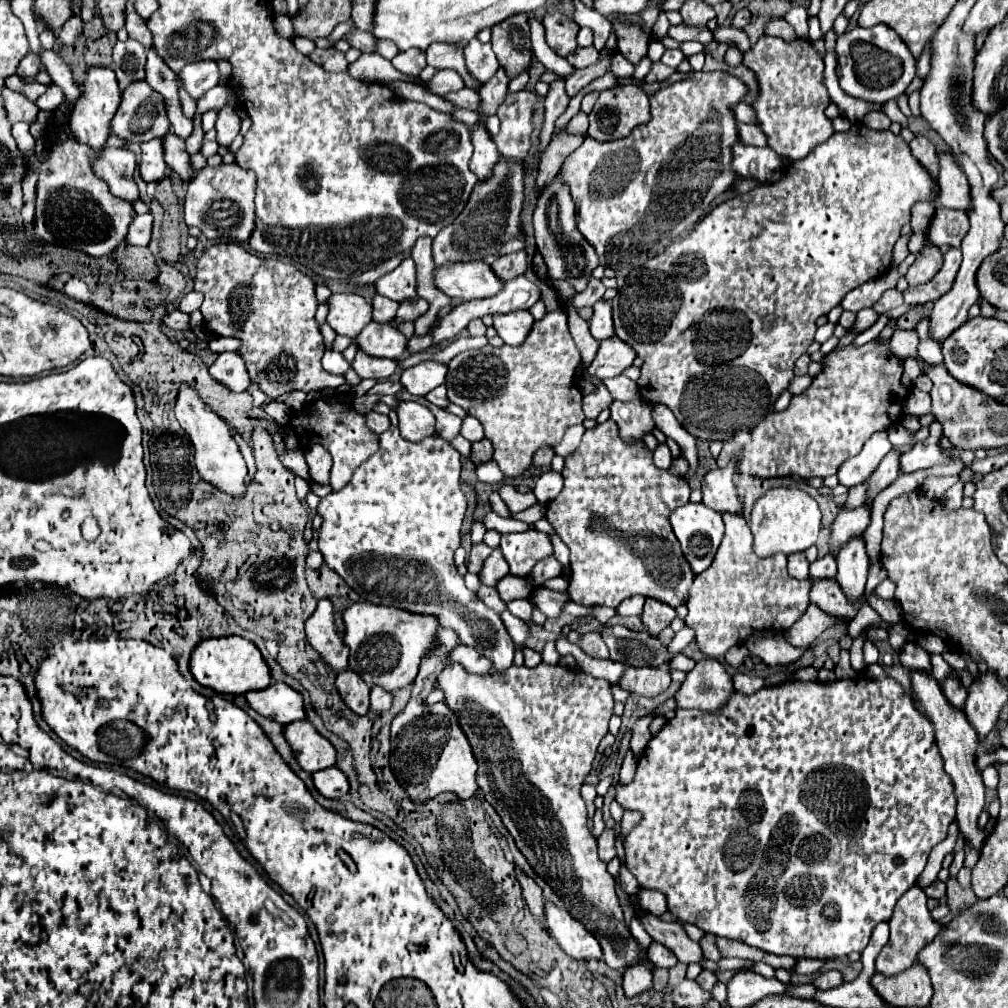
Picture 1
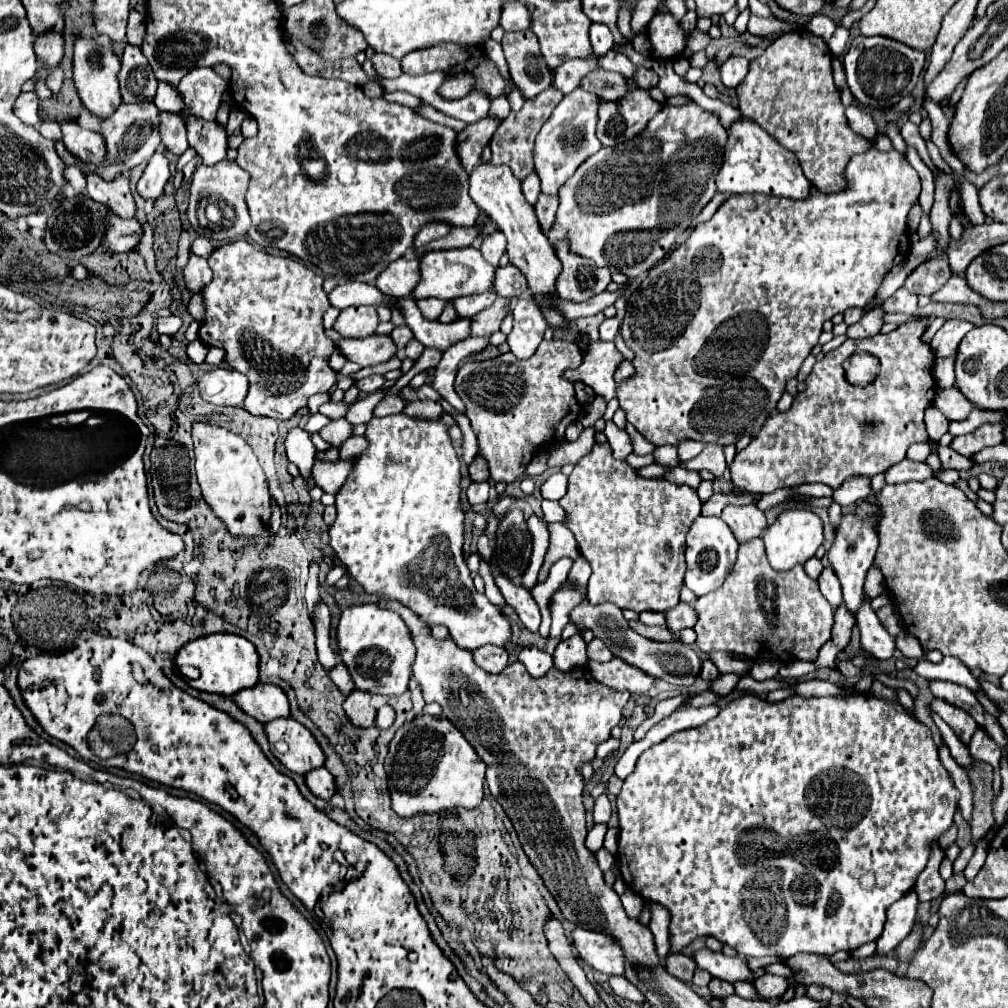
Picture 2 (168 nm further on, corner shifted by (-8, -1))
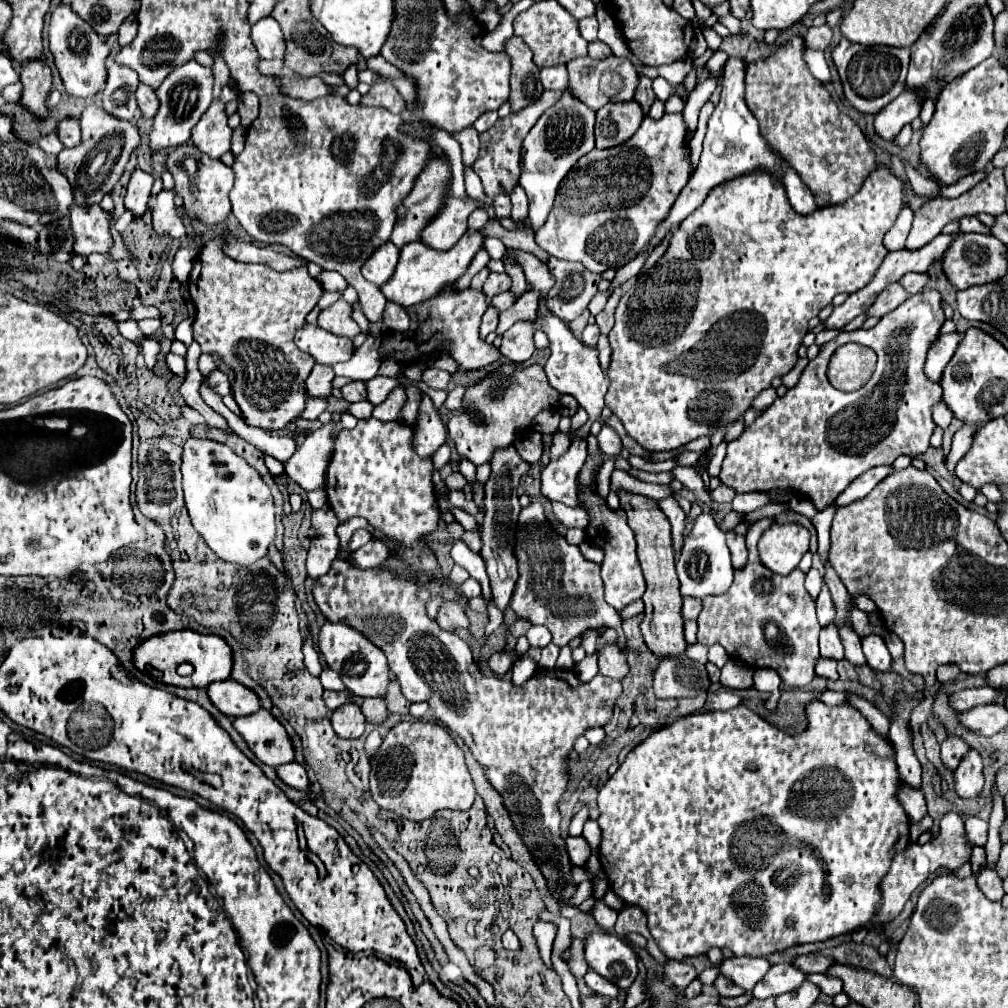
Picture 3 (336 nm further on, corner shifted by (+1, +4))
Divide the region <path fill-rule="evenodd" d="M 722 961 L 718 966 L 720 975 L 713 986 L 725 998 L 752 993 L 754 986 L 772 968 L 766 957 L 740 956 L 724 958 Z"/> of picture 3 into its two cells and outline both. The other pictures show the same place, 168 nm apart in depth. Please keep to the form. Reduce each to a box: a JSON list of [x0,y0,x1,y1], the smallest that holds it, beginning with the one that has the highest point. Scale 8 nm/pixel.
[[718,956,772,993],[713,975,746,998]]

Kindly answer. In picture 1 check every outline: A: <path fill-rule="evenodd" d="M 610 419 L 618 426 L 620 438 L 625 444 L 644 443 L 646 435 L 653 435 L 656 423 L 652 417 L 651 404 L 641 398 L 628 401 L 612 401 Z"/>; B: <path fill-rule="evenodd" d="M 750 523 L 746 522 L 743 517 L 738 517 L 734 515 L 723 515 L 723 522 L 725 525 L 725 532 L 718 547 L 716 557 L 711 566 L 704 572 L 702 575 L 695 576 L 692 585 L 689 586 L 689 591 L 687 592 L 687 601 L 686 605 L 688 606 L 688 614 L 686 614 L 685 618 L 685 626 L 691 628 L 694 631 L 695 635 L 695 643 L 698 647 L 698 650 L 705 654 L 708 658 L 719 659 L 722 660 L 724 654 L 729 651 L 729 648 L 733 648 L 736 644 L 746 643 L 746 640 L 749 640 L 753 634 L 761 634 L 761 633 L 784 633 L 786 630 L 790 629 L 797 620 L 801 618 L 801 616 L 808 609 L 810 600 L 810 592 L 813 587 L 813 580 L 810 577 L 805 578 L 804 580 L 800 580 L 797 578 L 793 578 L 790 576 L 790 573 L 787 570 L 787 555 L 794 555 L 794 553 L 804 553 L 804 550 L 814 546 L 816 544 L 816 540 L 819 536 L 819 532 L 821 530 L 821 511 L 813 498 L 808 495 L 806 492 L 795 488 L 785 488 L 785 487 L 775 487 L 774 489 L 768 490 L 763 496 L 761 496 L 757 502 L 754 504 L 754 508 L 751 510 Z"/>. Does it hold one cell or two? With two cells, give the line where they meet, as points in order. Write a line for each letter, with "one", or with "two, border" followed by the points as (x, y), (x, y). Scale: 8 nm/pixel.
A: one
B: two, border (749, 524), (753, 550), (761, 558), (768, 558), (779, 553), (786, 555)

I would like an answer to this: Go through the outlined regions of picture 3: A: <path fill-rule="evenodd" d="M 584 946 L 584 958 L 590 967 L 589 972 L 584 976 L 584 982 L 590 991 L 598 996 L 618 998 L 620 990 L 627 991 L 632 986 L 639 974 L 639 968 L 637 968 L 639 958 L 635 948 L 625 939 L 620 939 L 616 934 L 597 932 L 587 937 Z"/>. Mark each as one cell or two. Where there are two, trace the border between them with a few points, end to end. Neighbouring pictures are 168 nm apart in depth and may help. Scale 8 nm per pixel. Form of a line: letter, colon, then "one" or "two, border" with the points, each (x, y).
A: two, border (590, 969), (597, 971), (620, 989)

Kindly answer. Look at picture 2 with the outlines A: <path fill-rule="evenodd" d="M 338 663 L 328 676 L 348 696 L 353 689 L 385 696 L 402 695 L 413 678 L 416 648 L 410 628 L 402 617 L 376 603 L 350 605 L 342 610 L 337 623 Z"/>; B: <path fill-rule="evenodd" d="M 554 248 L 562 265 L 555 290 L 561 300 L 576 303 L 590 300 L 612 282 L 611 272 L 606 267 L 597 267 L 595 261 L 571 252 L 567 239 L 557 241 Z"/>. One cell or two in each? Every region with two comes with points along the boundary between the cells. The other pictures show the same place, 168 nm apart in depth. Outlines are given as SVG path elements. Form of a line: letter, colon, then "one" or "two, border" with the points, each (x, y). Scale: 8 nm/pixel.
A: two, border (340, 659), (349, 672), (355, 687)
B: one

